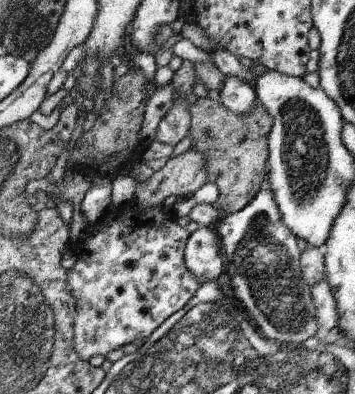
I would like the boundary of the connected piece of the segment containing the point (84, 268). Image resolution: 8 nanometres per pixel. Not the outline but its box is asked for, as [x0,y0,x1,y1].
[69,200,201,362]

